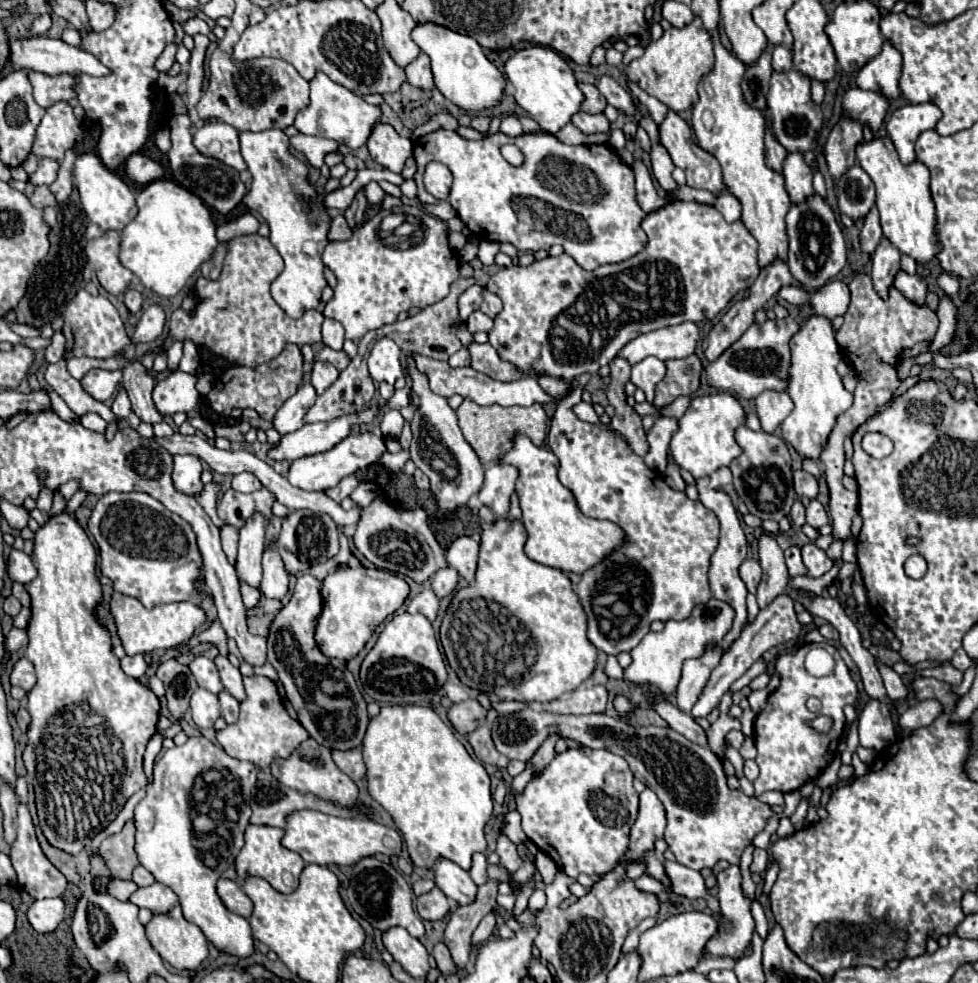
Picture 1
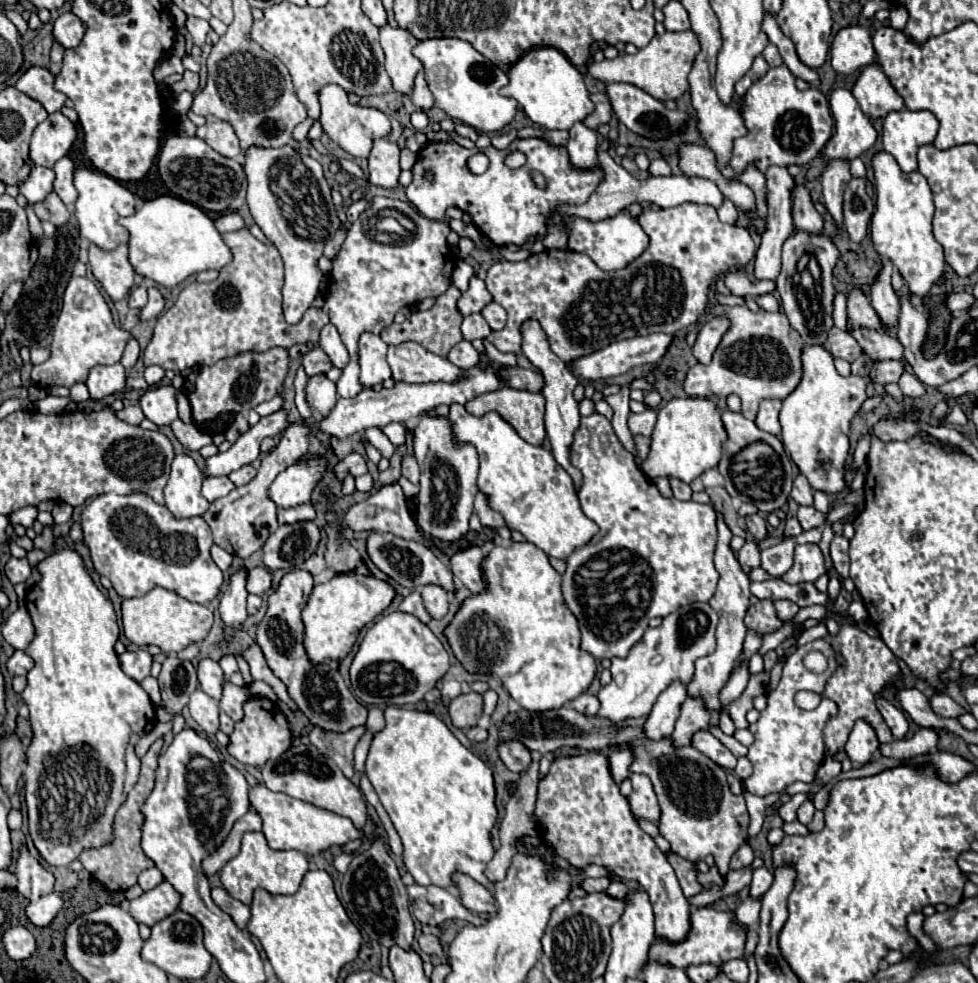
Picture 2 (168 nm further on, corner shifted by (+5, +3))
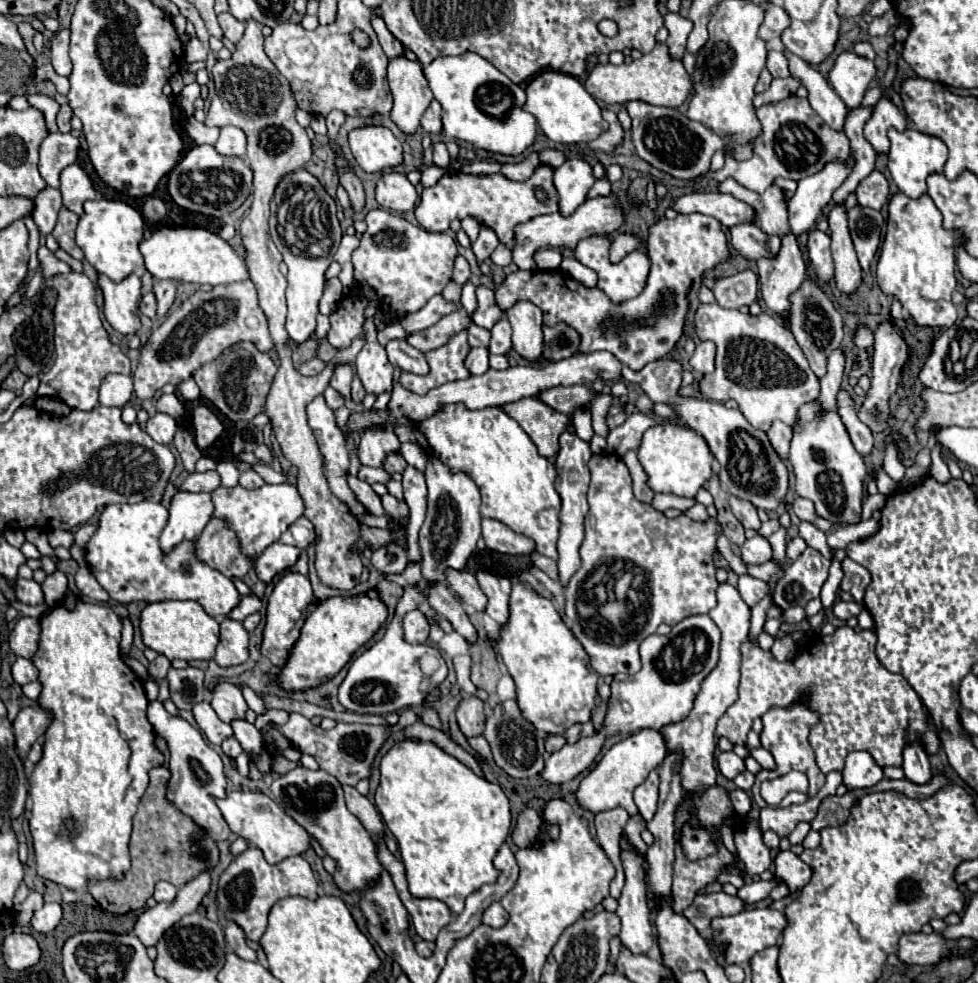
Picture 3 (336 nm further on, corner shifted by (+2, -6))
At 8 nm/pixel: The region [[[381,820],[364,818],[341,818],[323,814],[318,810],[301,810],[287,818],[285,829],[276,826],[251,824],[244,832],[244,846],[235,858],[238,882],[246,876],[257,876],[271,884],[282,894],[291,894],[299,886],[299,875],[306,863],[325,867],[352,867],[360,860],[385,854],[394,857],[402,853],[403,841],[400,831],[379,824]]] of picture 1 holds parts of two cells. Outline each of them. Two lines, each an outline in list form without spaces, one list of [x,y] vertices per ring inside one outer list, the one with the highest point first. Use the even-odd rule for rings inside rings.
[[[301,810],[287,818],[285,836],[281,845],[292,852],[297,852],[305,863],[319,864],[325,867],[352,867],[360,860],[373,857],[375,854],[385,854],[394,857],[402,853],[403,841],[400,831],[395,826],[391,828],[379,824],[381,820],[364,818],[341,818],[323,814],[318,810]]]
[[[251,824],[244,832],[244,846],[235,858],[235,870],[238,882],[246,876],[257,876],[271,884],[272,888],[282,894],[291,894],[299,886],[299,875],[305,868],[305,861],[297,854],[281,845],[285,830],[276,826]]]

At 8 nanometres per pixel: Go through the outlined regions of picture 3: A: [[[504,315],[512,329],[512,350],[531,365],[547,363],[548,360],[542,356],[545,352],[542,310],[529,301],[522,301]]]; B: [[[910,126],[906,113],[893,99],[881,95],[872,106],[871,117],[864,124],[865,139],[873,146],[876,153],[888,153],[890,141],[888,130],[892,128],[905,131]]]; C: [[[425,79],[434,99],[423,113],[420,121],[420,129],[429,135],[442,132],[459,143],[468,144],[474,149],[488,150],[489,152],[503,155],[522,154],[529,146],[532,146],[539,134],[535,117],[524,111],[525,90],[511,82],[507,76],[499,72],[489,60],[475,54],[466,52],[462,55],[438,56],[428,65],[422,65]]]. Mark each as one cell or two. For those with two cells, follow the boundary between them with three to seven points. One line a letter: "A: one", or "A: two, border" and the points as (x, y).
A: one
B: one
C: two, border (434, 99), (441, 106), (442, 130)

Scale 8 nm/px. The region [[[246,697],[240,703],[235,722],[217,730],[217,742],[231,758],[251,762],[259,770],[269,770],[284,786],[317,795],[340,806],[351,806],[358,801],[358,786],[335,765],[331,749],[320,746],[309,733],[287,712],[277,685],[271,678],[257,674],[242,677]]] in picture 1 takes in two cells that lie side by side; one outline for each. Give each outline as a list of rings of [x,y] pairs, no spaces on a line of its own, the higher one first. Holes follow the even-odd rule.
[[[252,674],[242,677],[242,681],[246,697],[240,703],[238,718],[226,728],[217,730],[215,738],[231,758],[251,762],[259,770],[269,770],[274,758],[290,758],[310,736],[299,721],[289,716],[277,692],[277,685],[271,678]]]
[[[311,737],[305,740],[290,758],[274,758],[269,772],[284,786],[289,786],[304,794],[317,795],[324,800],[340,804],[340,806],[351,806],[358,801],[358,786],[354,780],[351,780],[335,765],[331,749],[320,746]]]

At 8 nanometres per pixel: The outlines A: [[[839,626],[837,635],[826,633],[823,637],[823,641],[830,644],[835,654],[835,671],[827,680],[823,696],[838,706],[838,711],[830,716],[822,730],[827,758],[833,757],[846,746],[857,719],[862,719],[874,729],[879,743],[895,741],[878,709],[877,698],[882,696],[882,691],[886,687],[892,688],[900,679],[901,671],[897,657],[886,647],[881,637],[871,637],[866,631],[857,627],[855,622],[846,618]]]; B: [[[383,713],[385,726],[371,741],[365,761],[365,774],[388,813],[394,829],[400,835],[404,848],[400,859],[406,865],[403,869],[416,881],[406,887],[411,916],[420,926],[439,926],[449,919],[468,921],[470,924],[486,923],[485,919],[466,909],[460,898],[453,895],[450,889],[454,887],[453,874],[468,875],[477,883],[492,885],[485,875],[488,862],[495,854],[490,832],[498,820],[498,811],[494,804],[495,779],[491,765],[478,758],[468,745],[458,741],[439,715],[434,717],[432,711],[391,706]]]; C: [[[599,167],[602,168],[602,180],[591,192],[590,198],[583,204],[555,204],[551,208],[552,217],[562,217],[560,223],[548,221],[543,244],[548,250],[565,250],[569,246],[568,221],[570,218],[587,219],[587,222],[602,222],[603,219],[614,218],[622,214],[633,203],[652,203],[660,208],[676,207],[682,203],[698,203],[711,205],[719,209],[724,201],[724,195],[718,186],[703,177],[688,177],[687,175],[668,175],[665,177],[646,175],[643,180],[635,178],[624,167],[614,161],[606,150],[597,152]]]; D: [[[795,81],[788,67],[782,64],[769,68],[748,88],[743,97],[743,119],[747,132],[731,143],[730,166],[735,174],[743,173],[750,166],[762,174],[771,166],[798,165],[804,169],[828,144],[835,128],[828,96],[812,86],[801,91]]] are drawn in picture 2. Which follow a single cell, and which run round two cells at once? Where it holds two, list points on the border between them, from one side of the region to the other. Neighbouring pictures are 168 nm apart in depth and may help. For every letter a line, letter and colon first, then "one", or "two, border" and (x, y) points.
A: one
B: two, border (416, 884), (435, 884), (449, 889)
C: one
D: one

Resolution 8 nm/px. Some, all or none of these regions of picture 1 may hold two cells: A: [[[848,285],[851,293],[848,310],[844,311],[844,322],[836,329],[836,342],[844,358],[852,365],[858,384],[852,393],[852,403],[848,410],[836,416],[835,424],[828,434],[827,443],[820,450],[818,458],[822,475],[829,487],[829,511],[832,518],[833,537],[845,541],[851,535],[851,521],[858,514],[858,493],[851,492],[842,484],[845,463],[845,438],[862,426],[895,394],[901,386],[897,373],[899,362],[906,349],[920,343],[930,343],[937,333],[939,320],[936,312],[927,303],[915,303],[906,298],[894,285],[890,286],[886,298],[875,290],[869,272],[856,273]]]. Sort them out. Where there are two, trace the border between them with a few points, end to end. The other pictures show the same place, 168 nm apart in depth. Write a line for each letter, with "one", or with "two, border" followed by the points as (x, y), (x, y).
A: one

